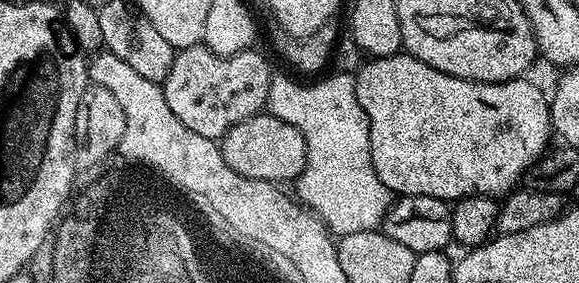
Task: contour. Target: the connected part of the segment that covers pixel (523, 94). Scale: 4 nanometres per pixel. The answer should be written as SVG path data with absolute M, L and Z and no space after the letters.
M409 54L379 56L367 59L365 62L367 64L354 76L354 85L356 86L356 98L370 123L372 166L380 178L380 182L384 182L384 186L399 197L424 195L447 202L453 202L465 196L502 198L519 187L520 181L525 177L528 169L551 147L550 101L547 93L542 93L541 86L533 84L530 78L505 80L503 84L481 84L475 80L465 80L464 78L456 78L452 74L444 74Z

